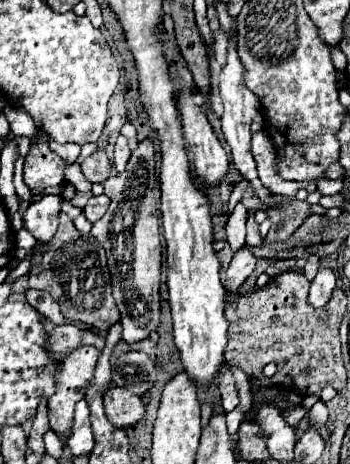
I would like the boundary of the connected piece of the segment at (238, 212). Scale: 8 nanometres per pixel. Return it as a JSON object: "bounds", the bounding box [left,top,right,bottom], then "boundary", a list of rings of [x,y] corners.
{"bounds":[227,204,247,252],"boundary":[[[237,204],[227,222],[227,242],[233,252],[245,246],[245,222],[247,222],[247,210],[243,204]]]}

